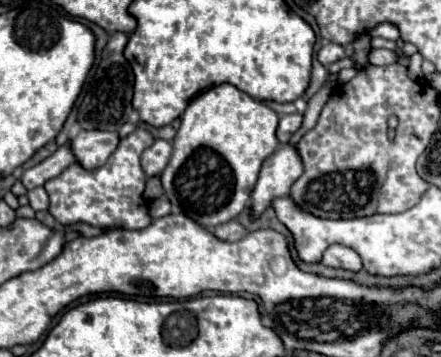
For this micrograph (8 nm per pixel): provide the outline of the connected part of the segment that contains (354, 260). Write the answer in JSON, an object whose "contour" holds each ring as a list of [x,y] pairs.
{"contour":[[[330,245],[322,257],[322,263],[326,267],[344,269],[344,271],[352,271],[352,273],[362,271],[362,261],[360,261],[358,253],[344,245]]]}

